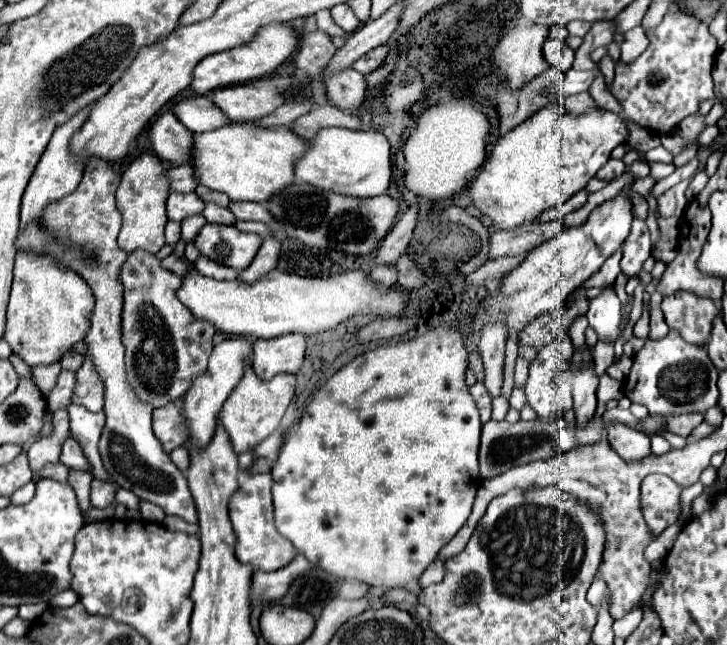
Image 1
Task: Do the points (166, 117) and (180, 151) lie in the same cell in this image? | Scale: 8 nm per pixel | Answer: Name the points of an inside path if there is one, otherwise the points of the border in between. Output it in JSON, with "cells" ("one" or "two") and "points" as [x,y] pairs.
{"cells":"one","points":[[161,134],[179,151]]}

